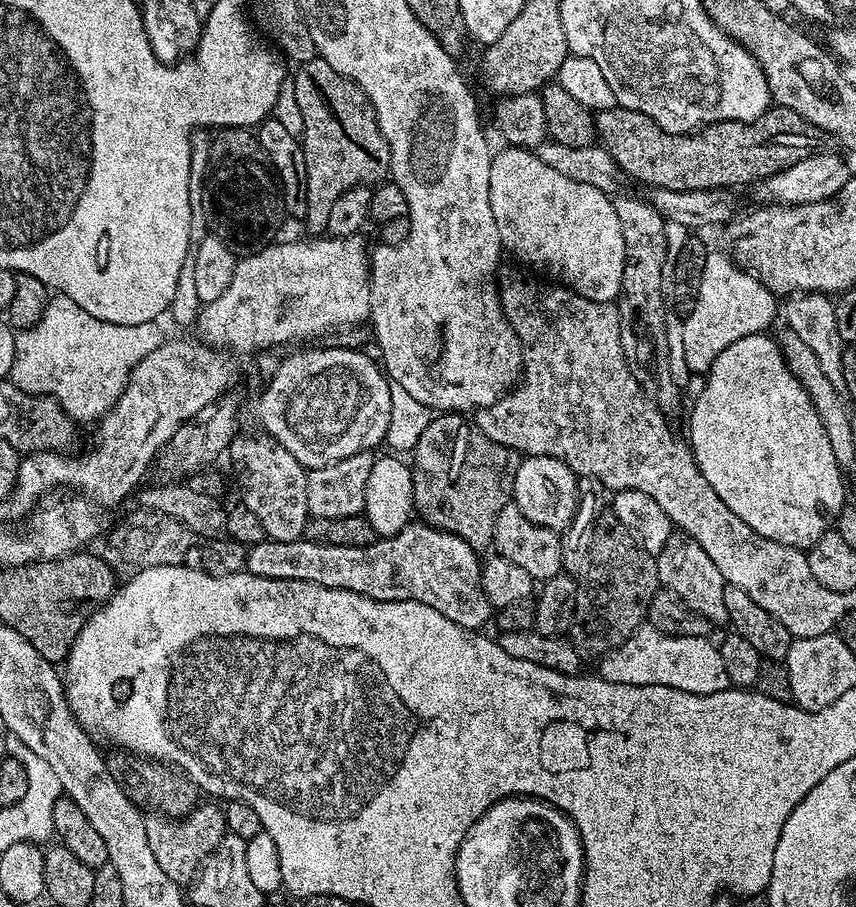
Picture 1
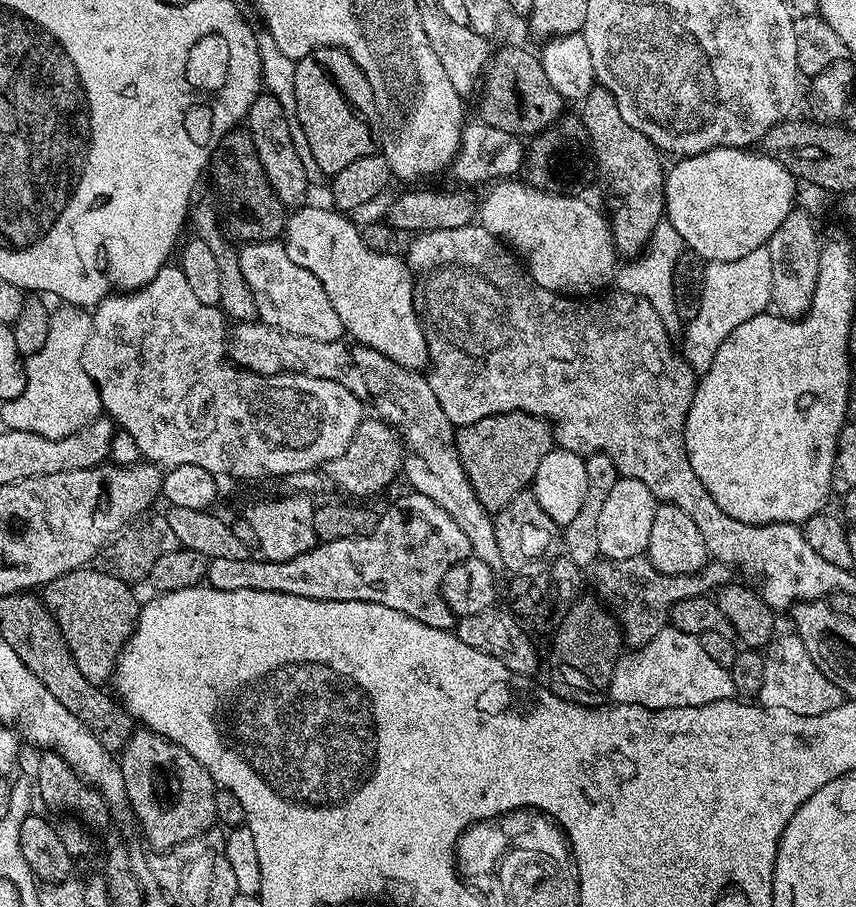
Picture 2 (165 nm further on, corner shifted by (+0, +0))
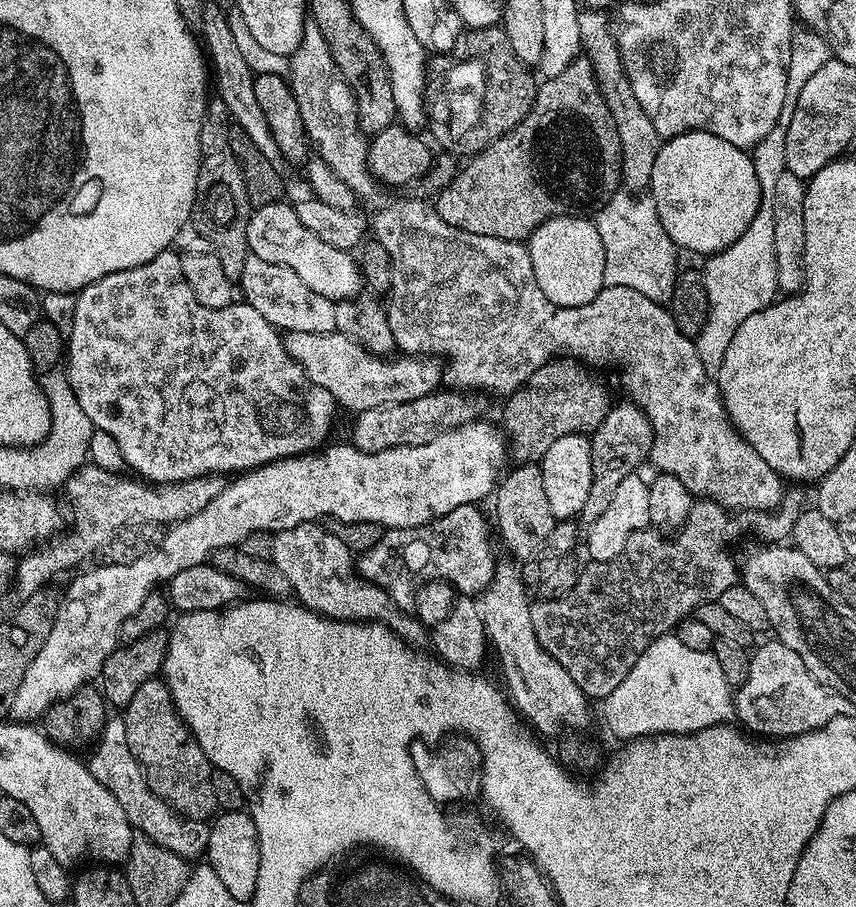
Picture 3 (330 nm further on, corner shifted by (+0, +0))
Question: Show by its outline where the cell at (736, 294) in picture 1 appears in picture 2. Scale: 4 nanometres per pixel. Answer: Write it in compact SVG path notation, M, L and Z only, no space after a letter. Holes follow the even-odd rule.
M767 247L753 250L734 261L711 261L705 267L699 292L700 305L697 306L692 321L689 324L687 321L682 332L682 355L696 373L702 374L710 370L710 365L718 354L718 346L722 346L722 342L726 342L726 338L730 338L730 334L734 334L734 330L742 326L742 322L750 322L750 318L769 311L772 290L771 260Z

